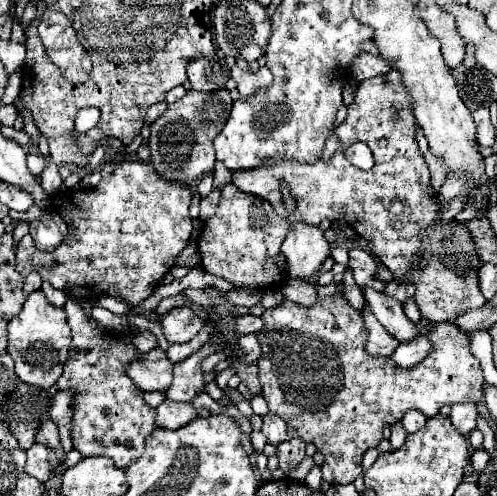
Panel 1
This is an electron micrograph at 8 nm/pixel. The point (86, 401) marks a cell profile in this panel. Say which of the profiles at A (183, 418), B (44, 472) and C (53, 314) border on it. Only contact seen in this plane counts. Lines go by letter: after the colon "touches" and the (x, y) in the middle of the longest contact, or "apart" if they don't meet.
A: touches (155, 418)
B: apart
C: touches (70, 344)

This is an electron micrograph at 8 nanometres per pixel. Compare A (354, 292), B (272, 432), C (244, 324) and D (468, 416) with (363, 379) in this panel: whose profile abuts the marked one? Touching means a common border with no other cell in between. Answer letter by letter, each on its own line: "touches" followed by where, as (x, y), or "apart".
A: touches (349, 303)
B: touches (280, 418)
C: touches (261, 326)
D: touches (465, 402)

